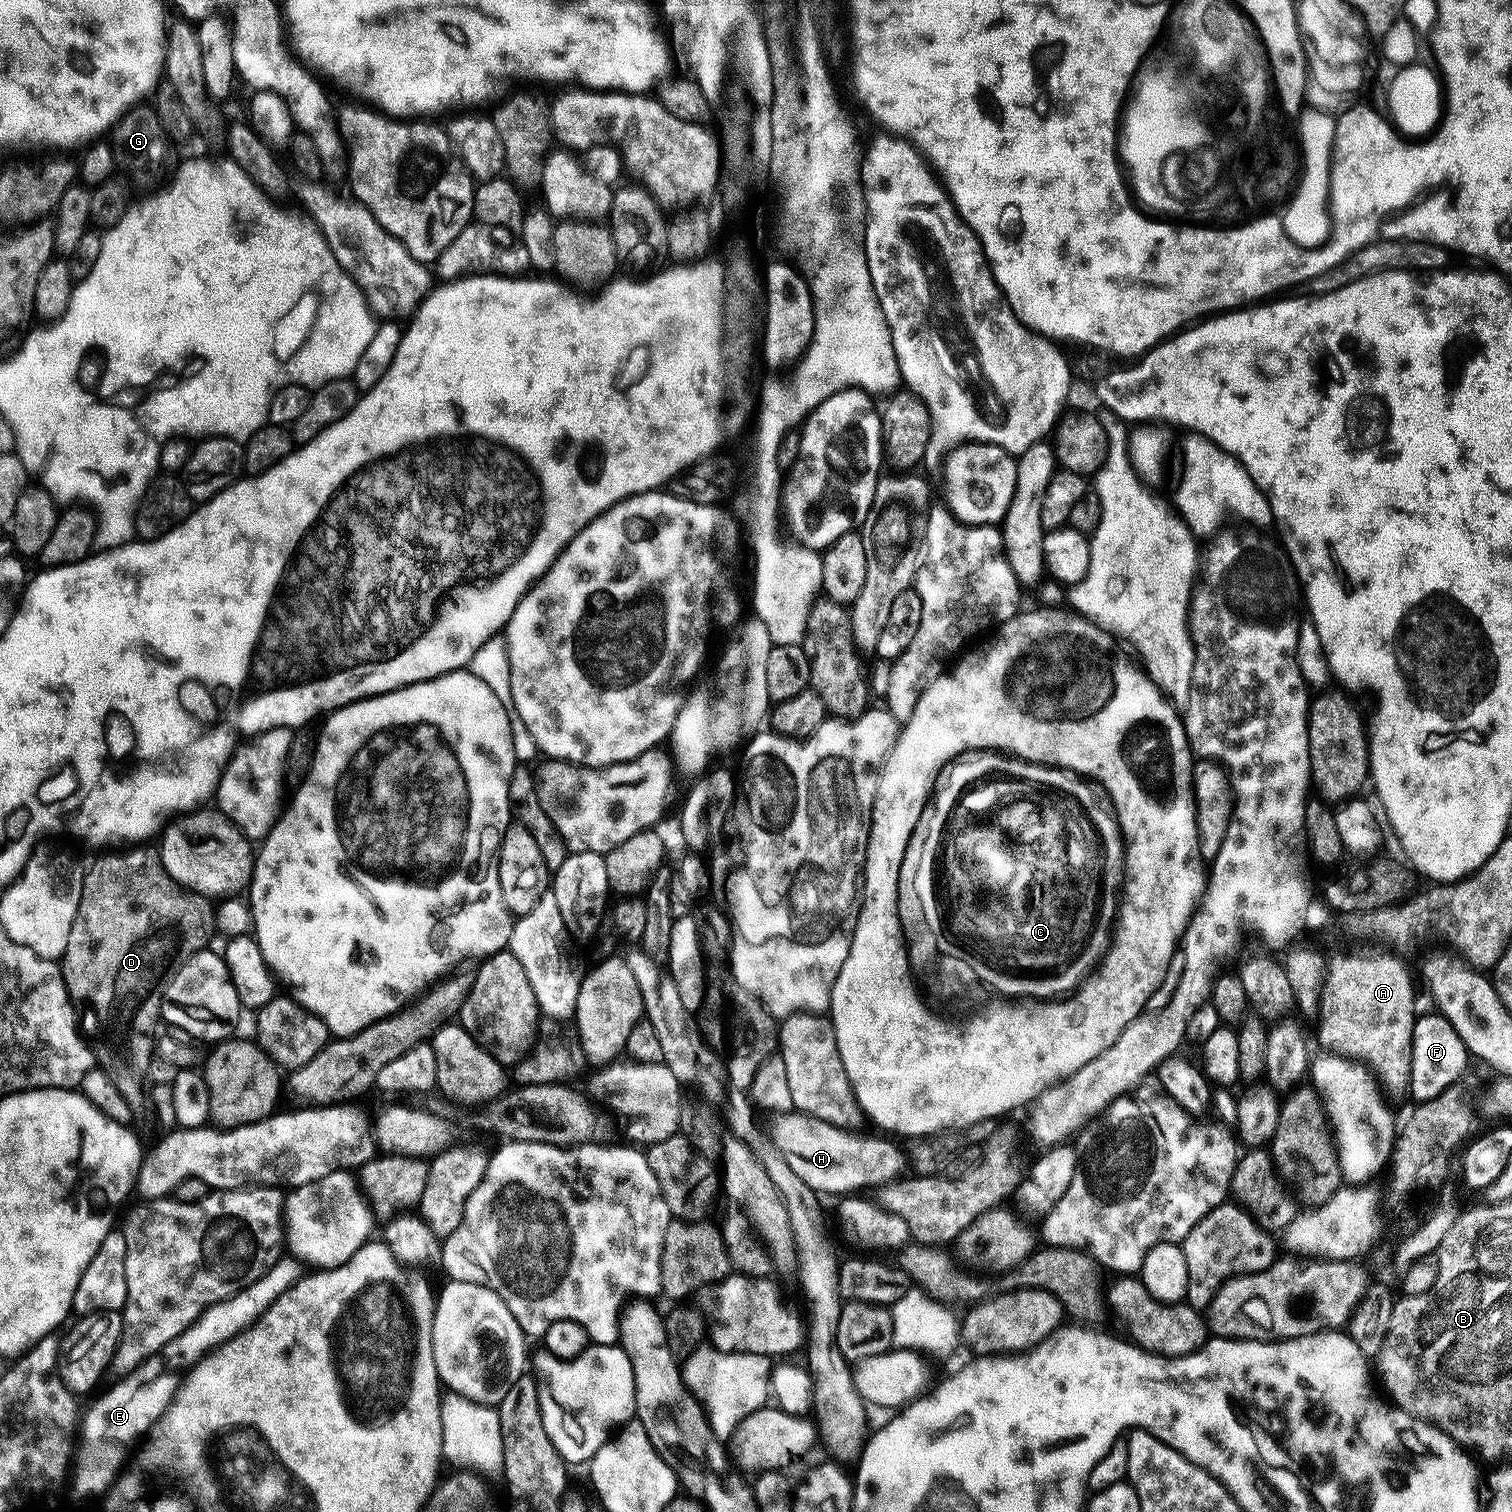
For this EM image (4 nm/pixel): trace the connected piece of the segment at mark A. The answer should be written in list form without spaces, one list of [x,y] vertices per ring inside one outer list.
[[[1391,955],[1332,956],[1327,961],[1318,1016],[1321,1049],[1363,1064],[1389,1097],[1409,1091],[1412,1035],[1418,1015],[1412,976],[1400,961],[1403,959]]]

